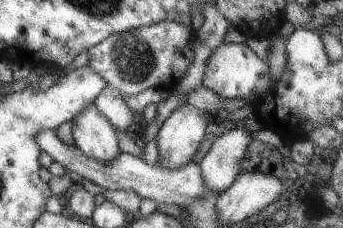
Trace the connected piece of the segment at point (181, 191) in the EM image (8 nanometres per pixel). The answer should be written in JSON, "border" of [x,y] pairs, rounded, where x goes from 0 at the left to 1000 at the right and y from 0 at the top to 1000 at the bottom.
{"border":[[[114,566],[102,592],[114,649],[131,662],[155,706],[169,711],[184,741],[227,759],[233,776],[242,776],[245,803],[274,833],[327,842],[388,829],[411,868],[443,873],[458,895],[507,890],[531,904],[551,904],[583,868],[627,882],[636,864],[598,816],[577,719],[554,711],[516,746],[487,746],[464,732],[461,715],[449,728],[429,724],[414,693],[362,667],[344,667],[344,680],[335,680],[321,706],[294,711],[245,680],[213,636],[175,623],[157,579],[157,566]]]}

